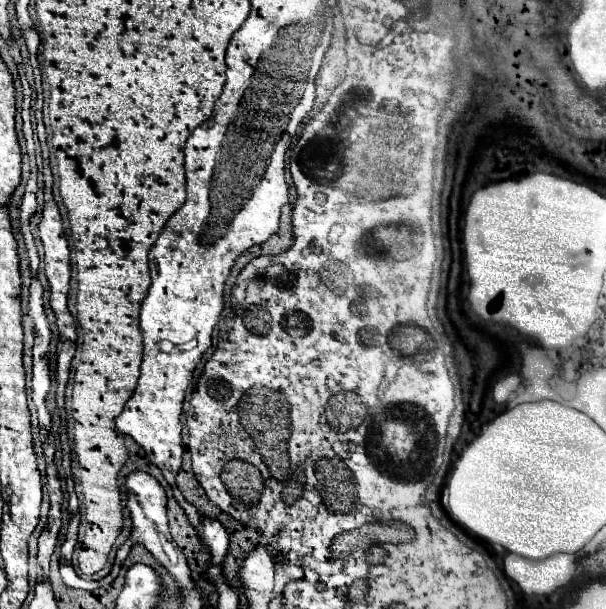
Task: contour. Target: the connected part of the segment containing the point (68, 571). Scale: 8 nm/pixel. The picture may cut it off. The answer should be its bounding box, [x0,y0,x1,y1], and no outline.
[61,560,95,590]

